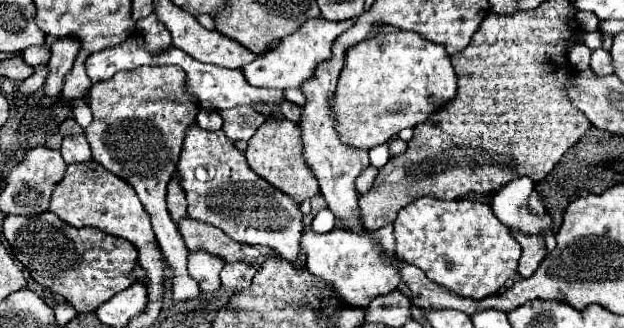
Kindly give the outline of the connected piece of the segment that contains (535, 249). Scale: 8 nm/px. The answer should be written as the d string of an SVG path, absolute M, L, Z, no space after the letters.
M511 230L511 232L513 232L513 236L519 240L519 244L523 248L517 270L519 270L519 274L523 278L529 278L539 268L543 256L547 254L545 240L543 240L543 236L523 236L521 232L515 232L515 230Z

